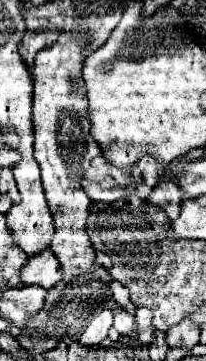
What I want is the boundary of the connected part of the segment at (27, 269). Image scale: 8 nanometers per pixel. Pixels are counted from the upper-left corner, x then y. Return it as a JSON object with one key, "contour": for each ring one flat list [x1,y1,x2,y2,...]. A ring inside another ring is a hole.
{"contour":[[49,248,43,250,43,254,35,254,35,258,27,258,27,262,21,266,21,282,25,286,37,284,43,288,51,288,59,280,61,266]]}

